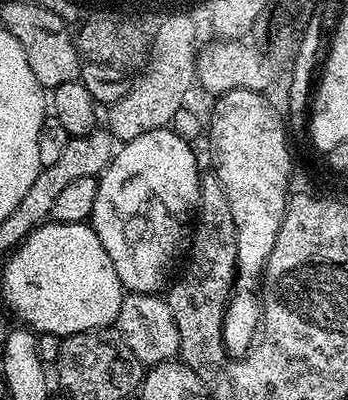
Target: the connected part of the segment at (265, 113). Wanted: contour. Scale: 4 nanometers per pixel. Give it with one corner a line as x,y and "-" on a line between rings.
233,90
221,95
218,102
208,114
208,138
214,145
214,166
218,182
224,188
224,196
228,200
228,208
232,208
232,220
236,224
236,244
238,245
238,265
241,267
234,276
234,289
230,301
226,303
226,315
222,318
222,343
226,345
226,353
241,356
255,349
256,339
264,317
264,302
260,291
264,286
263,267
268,256
272,256
272,248
276,244
276,236
282,227
286,215
286,204
291,195
290,180
290,142
286,139
288,122
283,111
264,100
258,90

